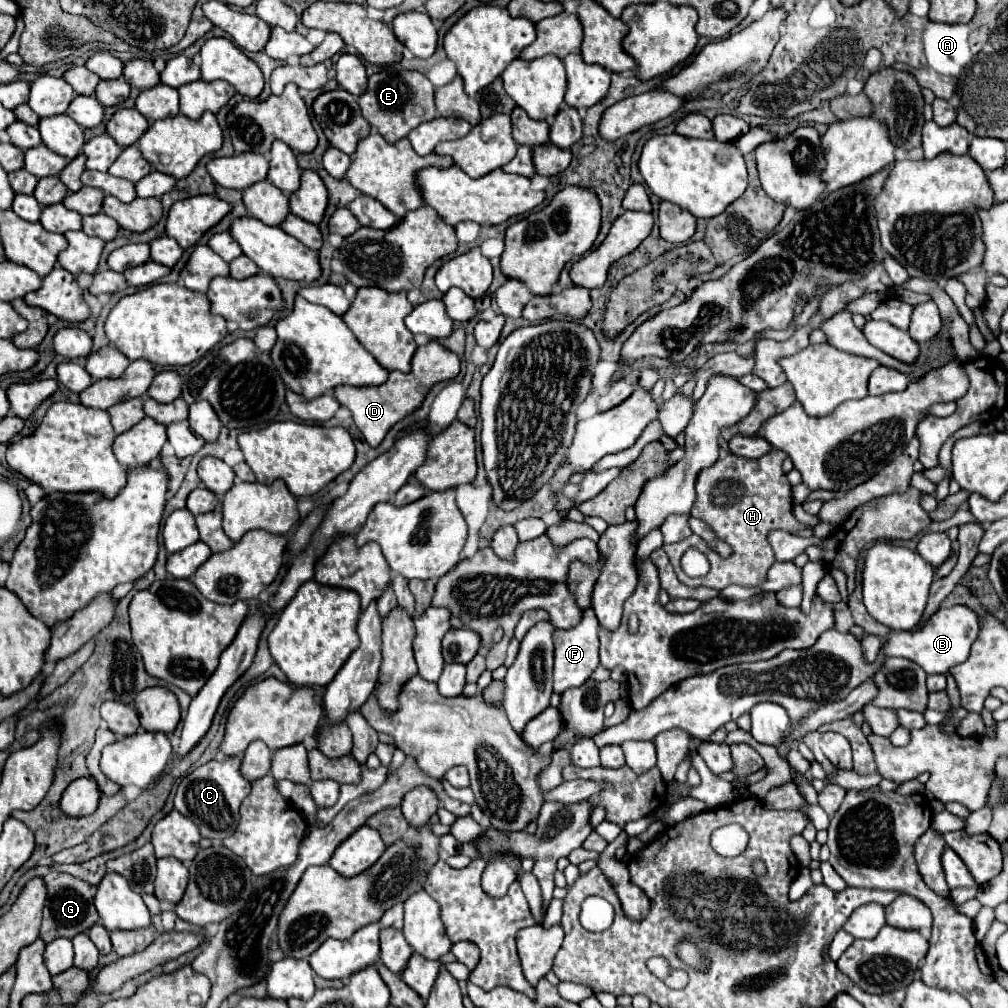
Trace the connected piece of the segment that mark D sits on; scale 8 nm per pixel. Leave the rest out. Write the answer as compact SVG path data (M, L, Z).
M430 340L426 346L420 346L416 352L414 352L414 358L412 358L412 370L408 374L404 372L390 372L388 374L388 380L380 386L374 386L374 388L350 388L350 386L338 386L334 390L334 398L346 406L350 412L352 412L352 418L354 418L354 424L360 428L360 432L364 434L366 442L370 446L378 446L382 442L382 438L386 436L386 432L398 422L402 420L408 412L416 410L426 392L432 388L434 382L440 382L440 380L452 380L456 374L460 372L460 360L454 352L442 348L438 342Z

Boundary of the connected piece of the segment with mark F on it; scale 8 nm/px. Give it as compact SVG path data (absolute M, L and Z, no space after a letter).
M588 608L578 626L554 632L554 692L556 694L562 694L568 688L582 686L590 678L594 668L598 668L600 664L598 630L600 630L600 624L594 614L594 608Z

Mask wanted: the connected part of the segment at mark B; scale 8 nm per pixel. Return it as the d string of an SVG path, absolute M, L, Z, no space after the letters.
M952 606L940 608L928 624L912 632L890 632L886 638L886 656L902 656L916 662L928 674L946 674L950 668L962 664L970 656L970 646L980 632L980 618L972 608Z

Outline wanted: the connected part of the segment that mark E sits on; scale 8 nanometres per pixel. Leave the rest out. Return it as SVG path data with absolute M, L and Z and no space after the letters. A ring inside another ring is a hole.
M382 68L380 72L372 74L368 78L366 92L358 96L358 106L362 110L362 116L366 116L368 124L376 128L384 136L386 142L396 142L400 138L406 138L410 130L414 130L420 122L436 118L434 86L424 74L416 70ZM416 106L422 108L422 114L416 112Z

